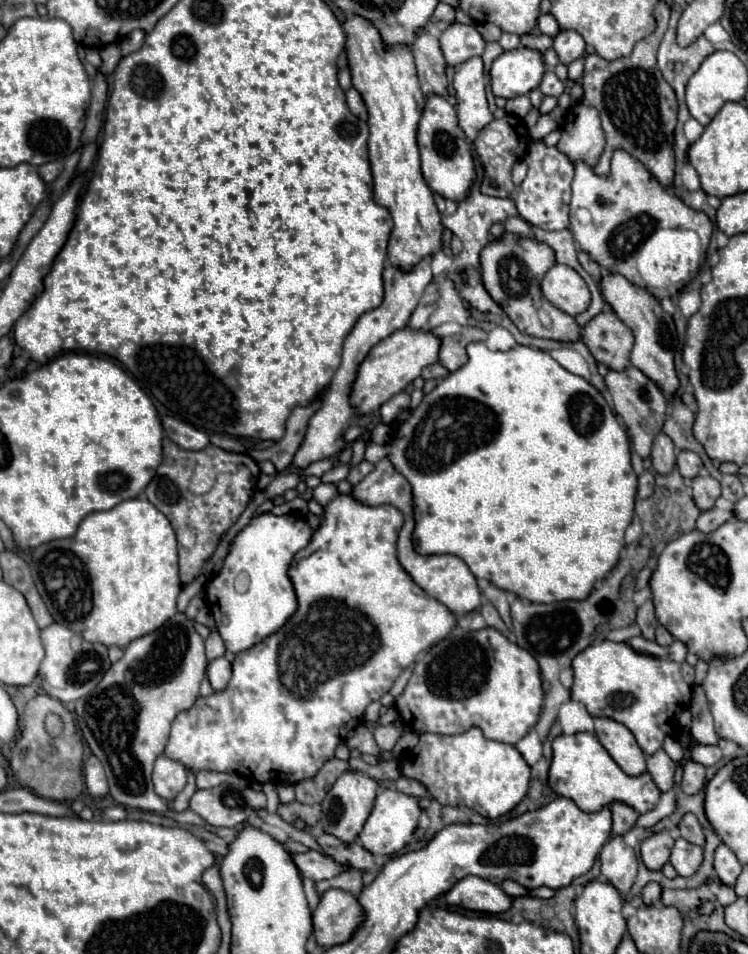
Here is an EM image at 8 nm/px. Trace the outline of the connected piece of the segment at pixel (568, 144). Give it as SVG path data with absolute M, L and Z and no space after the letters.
M574 104L566 110L564 122L560 126L560 140L556 148L570 158L570 162L586 162L588 166L596 166L604 146L604 130L600 126L600 116L596 108Z

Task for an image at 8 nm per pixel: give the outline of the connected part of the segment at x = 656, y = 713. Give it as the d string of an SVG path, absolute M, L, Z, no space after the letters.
M602 640L582 650L574 662L572 700L586 706L590 716L606 716L622 722L638 740L646 756L662 750L664 738L674 736L676 718L690 706L694 688L694 668L688 662L656 660L638 654L626 642Z

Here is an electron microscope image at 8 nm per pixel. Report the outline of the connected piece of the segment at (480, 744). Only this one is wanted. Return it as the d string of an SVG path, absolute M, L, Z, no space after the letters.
M480 728L464 734L440 736L420 734L420 742L402 760L402 772L422 782L432 798L446 806L468 806L484 818L500 818L508 814L526 796L530 782L530 766L522 754L504 742L486 740Z

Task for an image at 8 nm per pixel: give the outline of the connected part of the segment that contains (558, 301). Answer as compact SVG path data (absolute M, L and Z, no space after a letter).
M554 264L546 272L542 280L542 292L548 302L570 316L584 312L590 304L590 290L584 278L574 268L564 264Z

